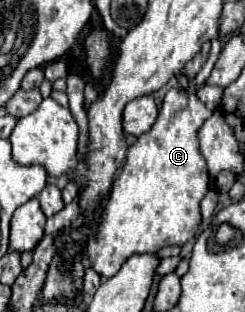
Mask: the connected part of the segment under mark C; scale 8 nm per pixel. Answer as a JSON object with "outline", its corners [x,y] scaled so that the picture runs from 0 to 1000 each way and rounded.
{"outline":[[[690,288],[641,391],[527,474],[502,538],[461,577],[412,718],[388,737],[388,782],[355,788],[371,859],[420,885],[469,885],[543,814],[624,814],[665,788],[747,788],[820,718],[812,647],[853,609],[853,551],[804,462],[804,410],[861,372],[861,353],[763,288]]]}

